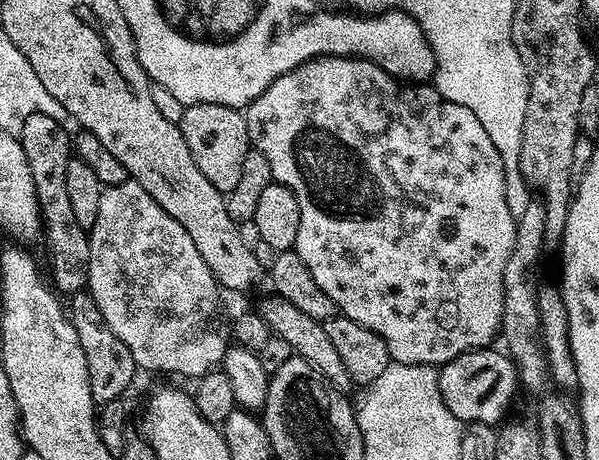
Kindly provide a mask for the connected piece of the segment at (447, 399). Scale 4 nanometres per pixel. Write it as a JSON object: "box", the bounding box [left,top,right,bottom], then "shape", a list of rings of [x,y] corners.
{"box":[438,346,518,426],"shape":[[[489,346],[478,348],[475,352],[462,352],[458,358],[439,369],[438,386],[442,402],[448,407],[450,414],[454,414],[454,418],[465,425],[496,426],[509,415],[507,412],[512,404],[512,395],[518,389],[516,366],[503,351],[495,352],[494,349],[495,347]]]}

